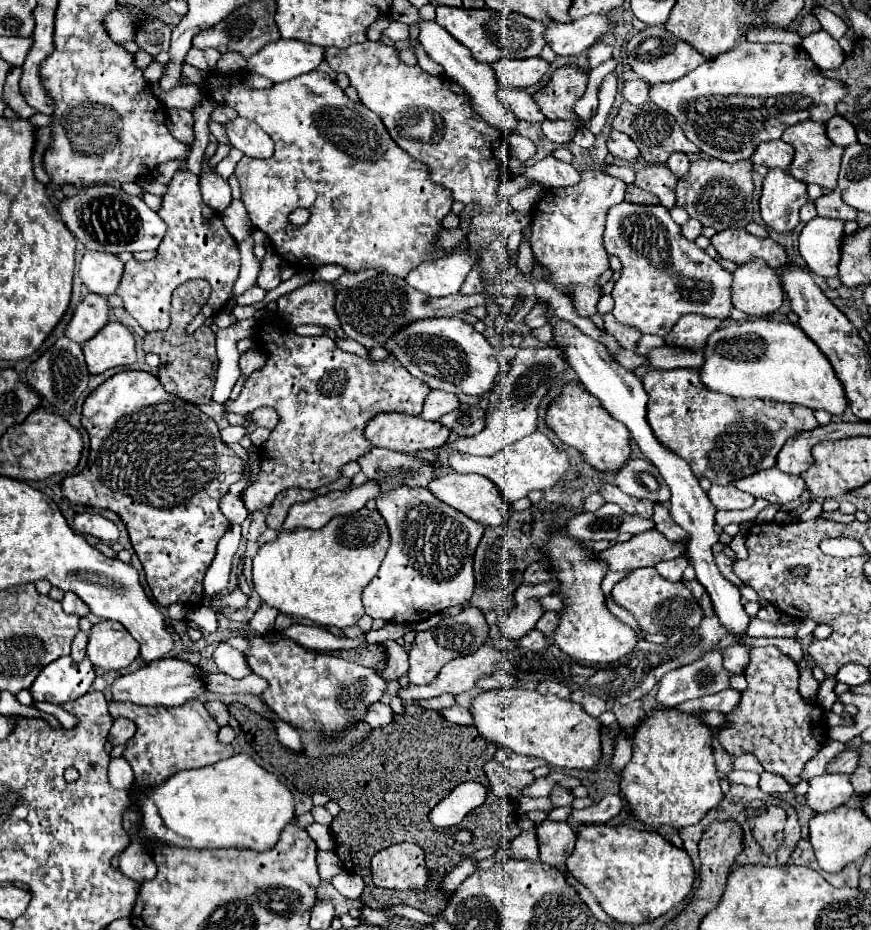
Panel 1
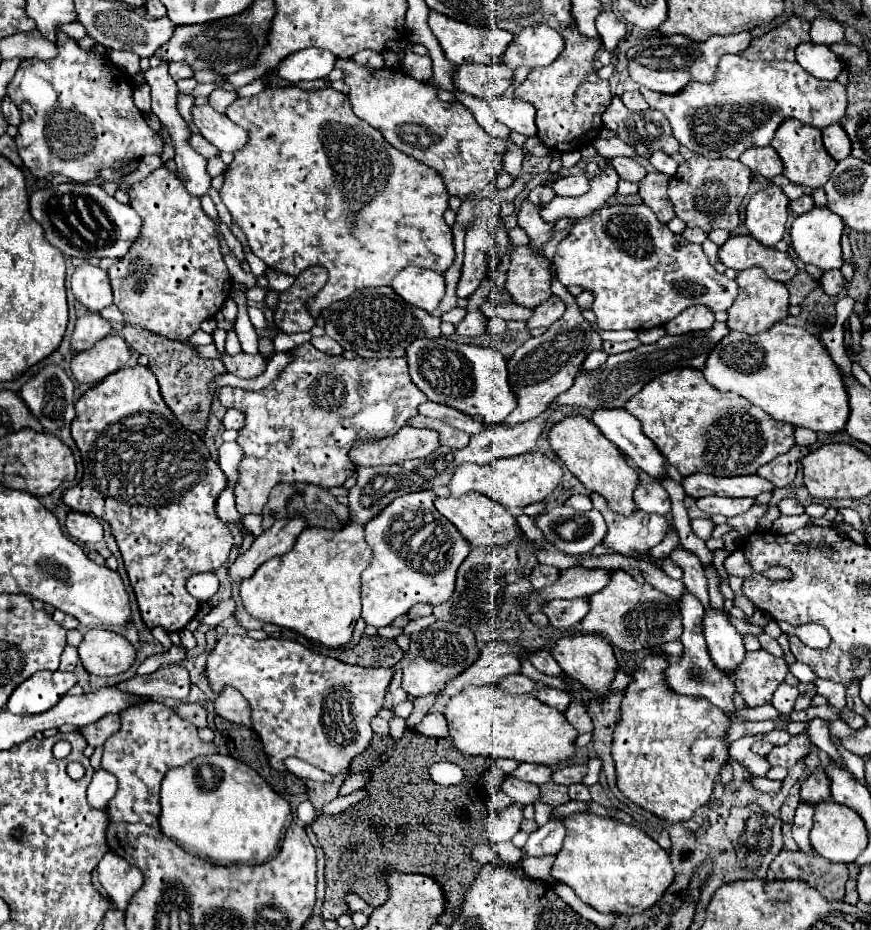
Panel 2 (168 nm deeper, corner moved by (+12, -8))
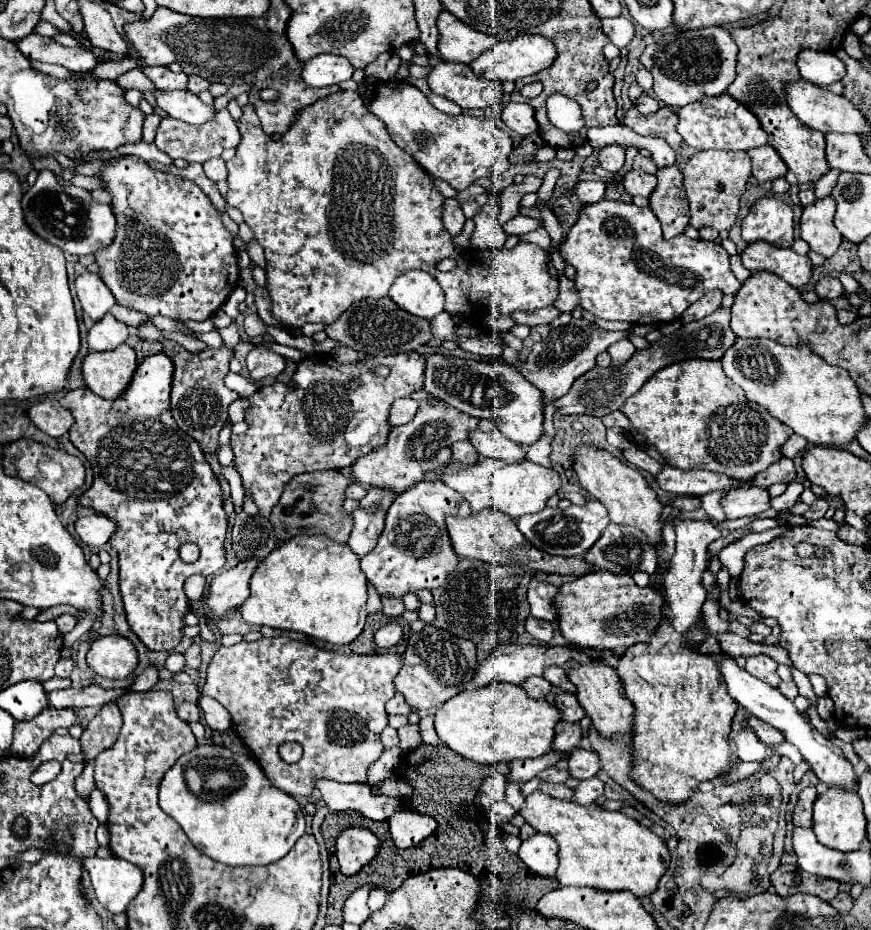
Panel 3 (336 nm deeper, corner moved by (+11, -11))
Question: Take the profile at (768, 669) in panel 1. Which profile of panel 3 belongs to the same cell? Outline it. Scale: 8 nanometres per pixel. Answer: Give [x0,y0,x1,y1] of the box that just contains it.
[745,655,781,685]

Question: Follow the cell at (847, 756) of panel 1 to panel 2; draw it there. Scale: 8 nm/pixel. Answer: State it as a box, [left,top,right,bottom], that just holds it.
[800,768,830,804]

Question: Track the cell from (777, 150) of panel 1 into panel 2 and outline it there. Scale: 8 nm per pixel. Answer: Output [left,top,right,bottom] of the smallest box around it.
[740,146,782,180]

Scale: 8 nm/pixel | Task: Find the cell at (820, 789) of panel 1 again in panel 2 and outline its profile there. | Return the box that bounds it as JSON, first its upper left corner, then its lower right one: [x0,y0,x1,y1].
[792,802,816,854]

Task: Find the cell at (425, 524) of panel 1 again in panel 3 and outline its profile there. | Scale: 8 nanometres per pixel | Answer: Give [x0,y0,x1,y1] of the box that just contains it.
[361,481,463,597]

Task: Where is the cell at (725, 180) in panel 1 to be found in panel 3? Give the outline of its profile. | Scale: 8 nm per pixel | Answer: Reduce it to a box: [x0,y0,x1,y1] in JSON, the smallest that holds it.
[683,149,751,231]

